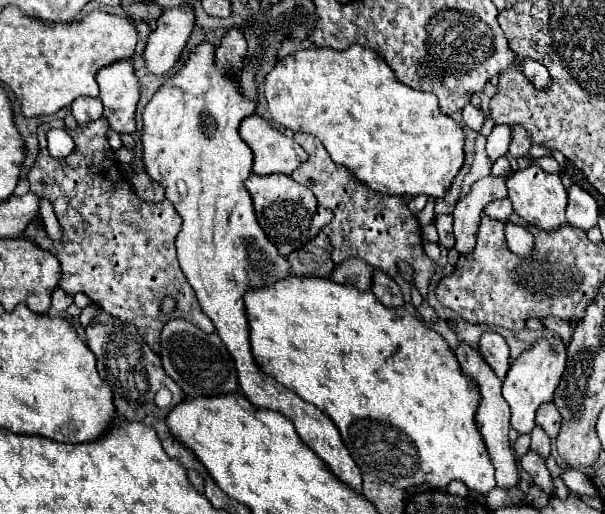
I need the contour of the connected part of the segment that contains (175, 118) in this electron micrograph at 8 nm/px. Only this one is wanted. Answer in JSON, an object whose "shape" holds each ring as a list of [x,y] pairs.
{"shape":[[[208,41],[198,43],[186,63],[172,75],[168,77],[162,87],[154,93],[150,103],[144,109],[144,133],[142,133],[142,145],[144,145],[144,165],[148,175],[158,181],[164,191],[166,199],[174,205],[178,215],[182,217],[182,229],[176,235],[176,251],[178,251],[178,261],[180,269],[186,275],[190,287],[194,289],[200,309],[212,319],[216,333],[228,347],[230,355],[234,357],[236,371],[238,371],[238,383],[244,395],[256,405],[256,407],[266,407],[272,411],[280,411],[284,417],[288,417],[300,439],[316,451],[316,455],[334,471],[334,475],[340,477],[340,481],[348,483],[352,489],[362,491],[362,473],[352,461],[348,449],[342,443],[342,437],[320,409],[314,405],[302,401],[296,397],[290,389],[280,385],[274,377],[268,377],[254,361],[254,355],[250,351],[250,327],[248,327],[248,317],[246,317],[246,307],[244,307],[244,293],[248,289],[260,289],[274,285],[280,279],[286,279],[290,275],[290,263],[288,257],[282,257],[280,251],[276,251],[276,245],[264,235],[264,231],[258,227],[254,205],[250,199],[248,189],[244,187],[244,181],[252,173],[252,149],[240,139],[238,127],[240,121],[252,113],[256,113],[258,107],[258,87],[256,87],[256,73],[260,69],[260,57],[246,55],[242,59],[244,67],[236,73],[228,73],[220,67],[216,67],[214,59],[216,47]]]}

